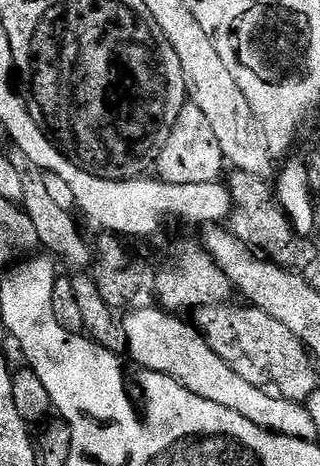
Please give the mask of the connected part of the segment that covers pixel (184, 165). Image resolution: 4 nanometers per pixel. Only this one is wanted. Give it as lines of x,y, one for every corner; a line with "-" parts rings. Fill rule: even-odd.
185,102
182,113
178,113
178,121
174,121
170,133
160,146
159,155
154,160
155,174
162,183
199,185
206,181
217,182
225,174
224,167
226,168
226,160
222,145
218,145
218,137
214,137
214,129
210,126
206,113
202,113
198,105

